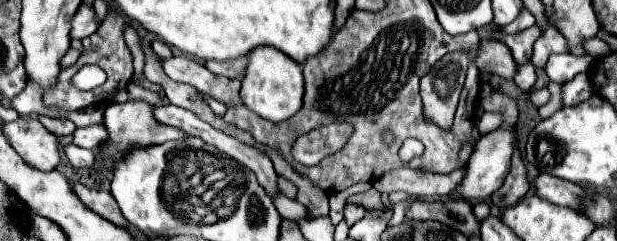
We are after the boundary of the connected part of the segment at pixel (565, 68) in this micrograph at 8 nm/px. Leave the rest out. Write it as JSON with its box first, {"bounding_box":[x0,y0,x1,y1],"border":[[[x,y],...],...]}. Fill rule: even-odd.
{"bounding_box":[546,52,594,84],"border":[[[570,52],[552,54],[546,64],[546,74],[552,82],[564,84],[564,82],[570,82],[576,74],[588,72],[592,62],[594,62],[594,58],[590,54],[584,54],[584,56],[574,56]]]}

